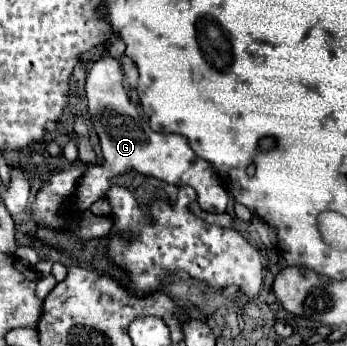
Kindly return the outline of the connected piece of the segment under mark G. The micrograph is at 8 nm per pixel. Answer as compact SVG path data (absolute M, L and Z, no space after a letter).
M112 56L100 58L86 76L88 114L90 114L92 126L100 138L104 162L100 168L88 168L84 172L84 176L80 178L76 196L72 200L72 206L78 210L88 210L96 200L106 196L106 192L112 184L110 180L114 176L134 170L134 172L164 180L168 184L192 186L198 194L198 204L204 212L222 214L228 204L228 194L226 194L222 182L218 180L218 176L214 174L212 166L206 160L194 156L194 152L188 146L188 140L184 136L154 132L148 126L148 116L126 94L122 80L124 80L122 66Z

